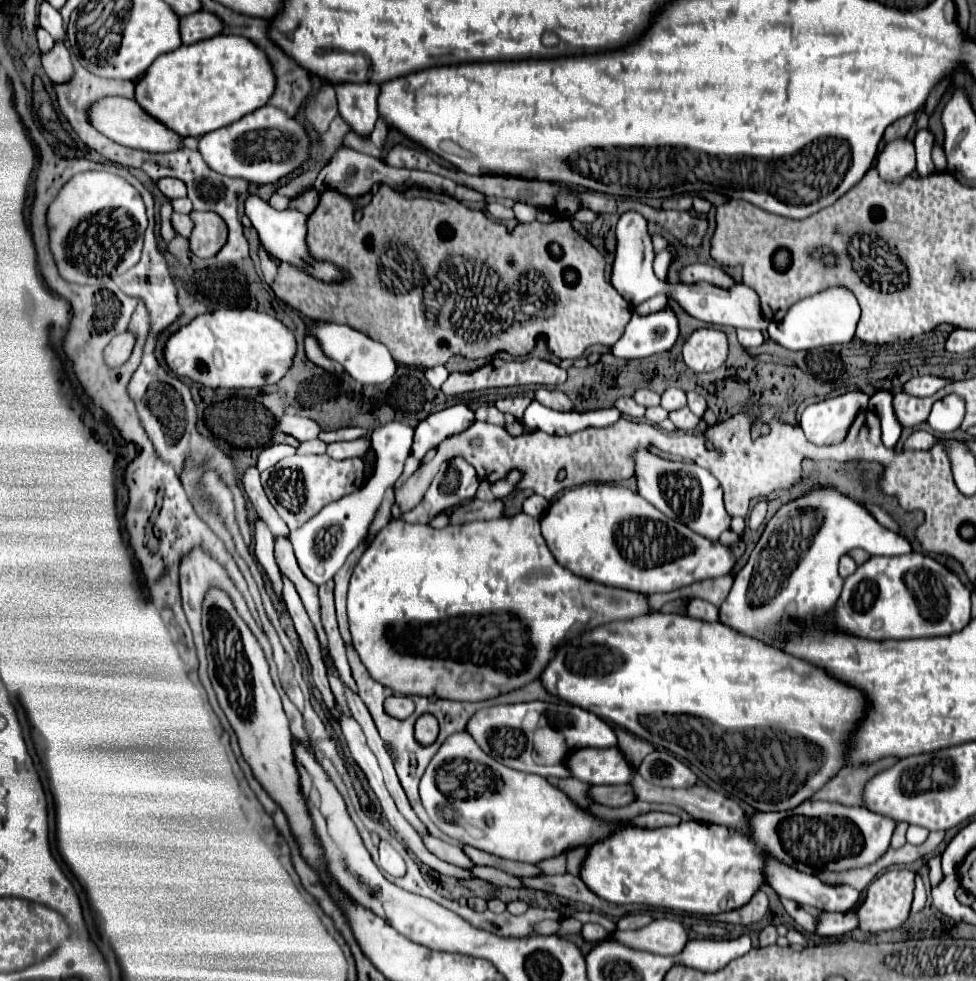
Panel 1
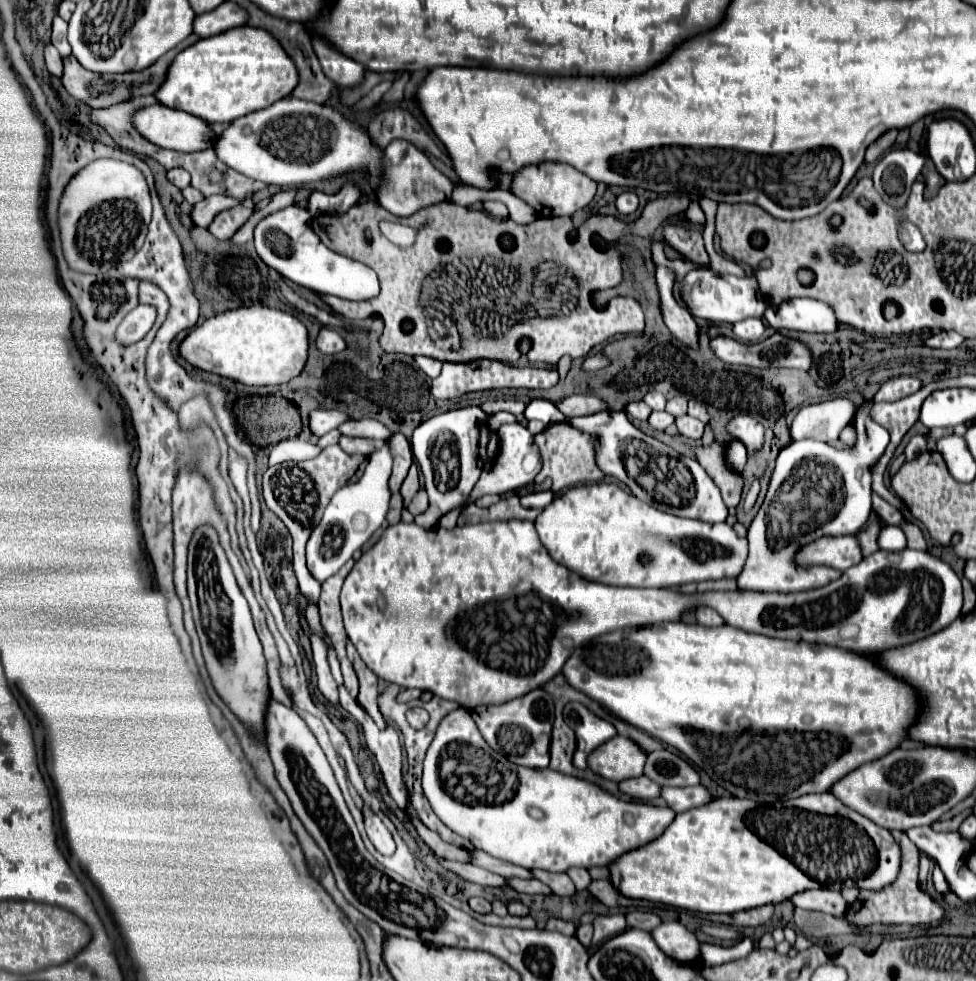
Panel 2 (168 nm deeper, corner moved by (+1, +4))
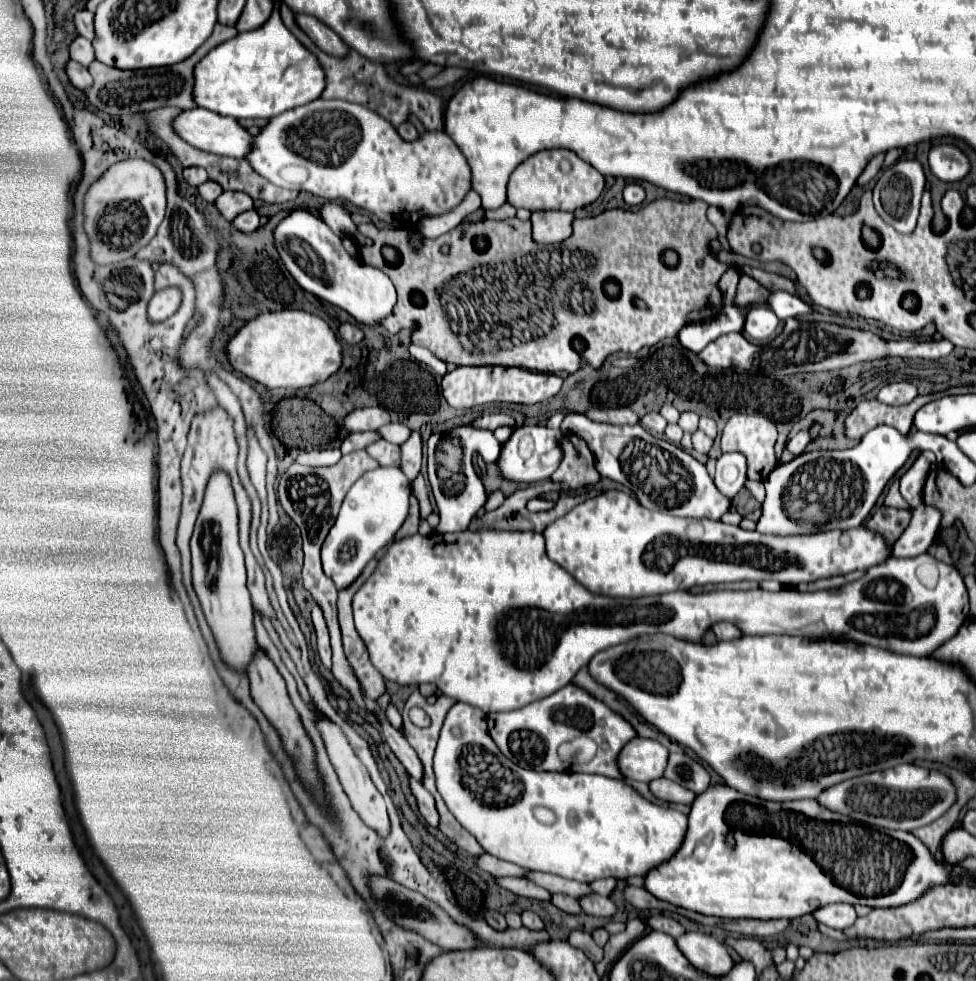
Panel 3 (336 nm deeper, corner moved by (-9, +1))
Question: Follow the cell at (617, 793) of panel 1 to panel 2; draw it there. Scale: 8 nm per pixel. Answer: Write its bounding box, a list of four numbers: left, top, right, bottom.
[619,775,659,799]

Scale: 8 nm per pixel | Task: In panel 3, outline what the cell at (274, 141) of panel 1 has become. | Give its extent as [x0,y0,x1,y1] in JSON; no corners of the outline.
[247,98,471,228]

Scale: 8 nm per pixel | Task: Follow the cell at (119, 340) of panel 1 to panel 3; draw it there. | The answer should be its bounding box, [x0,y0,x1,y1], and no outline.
[149,286,181,322]

